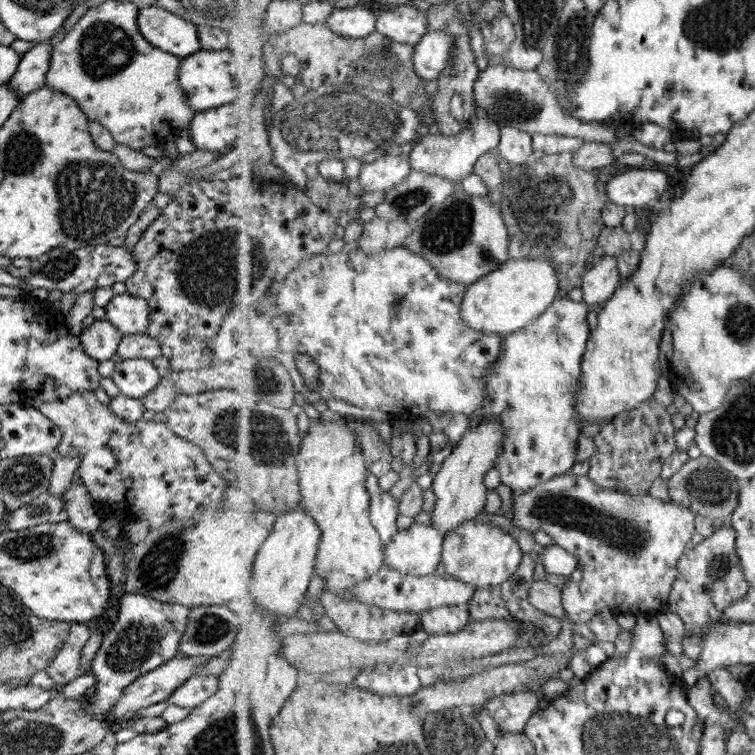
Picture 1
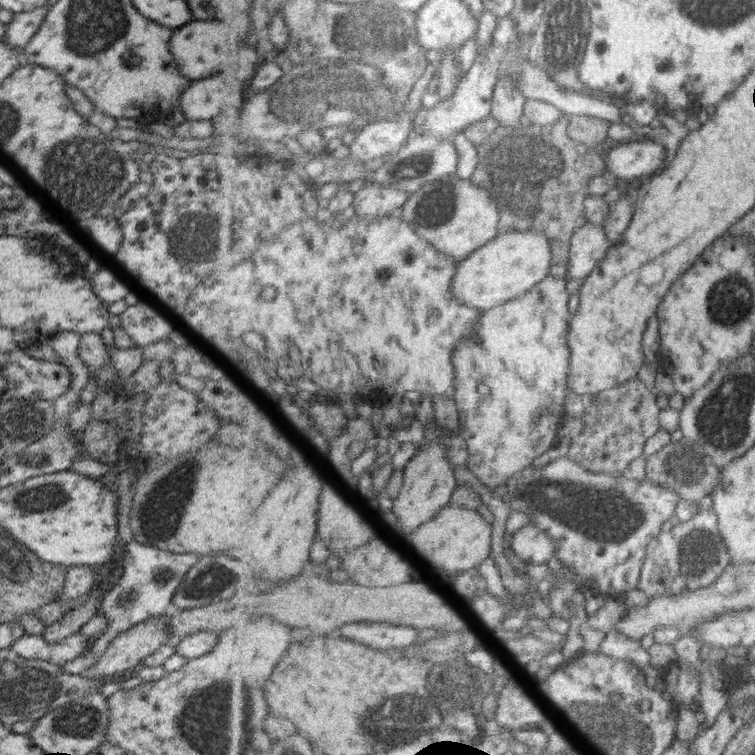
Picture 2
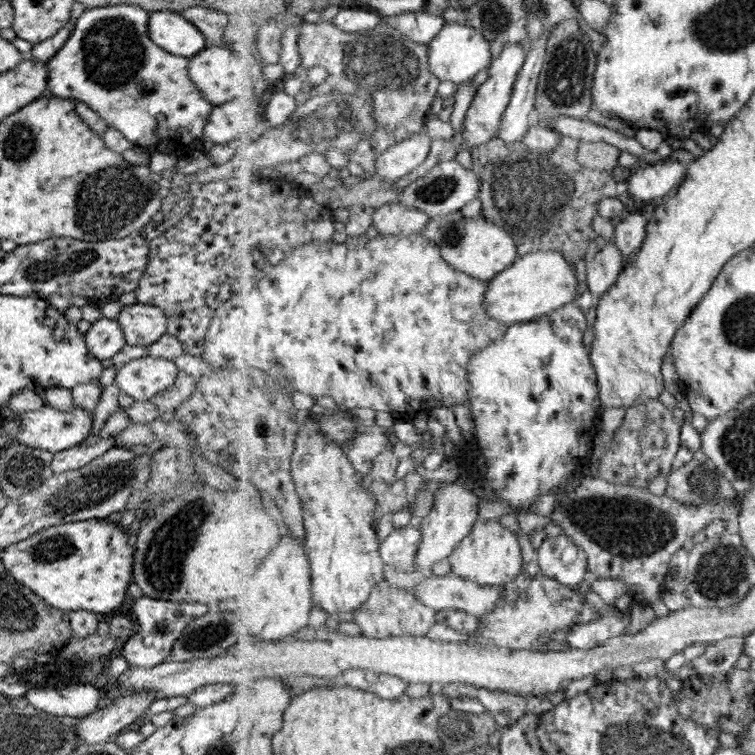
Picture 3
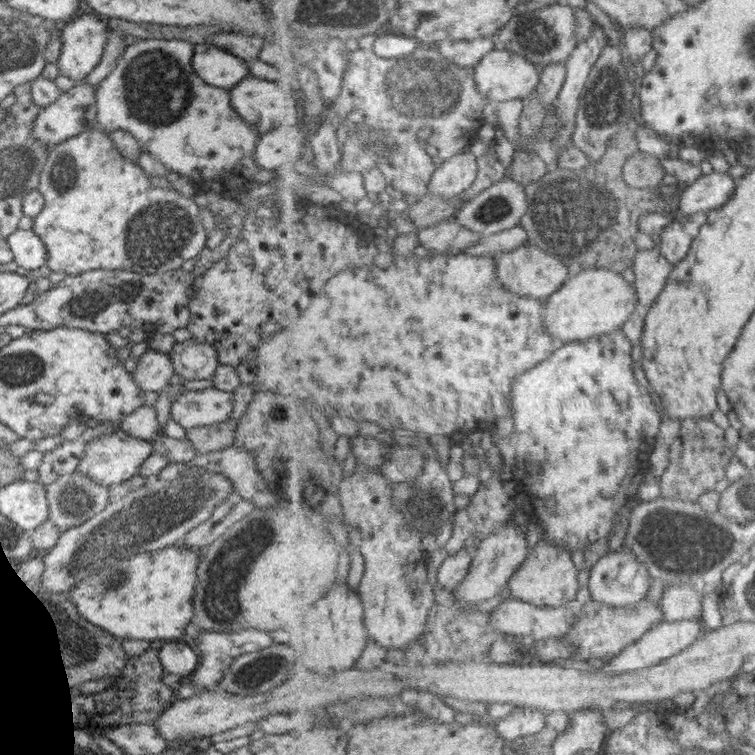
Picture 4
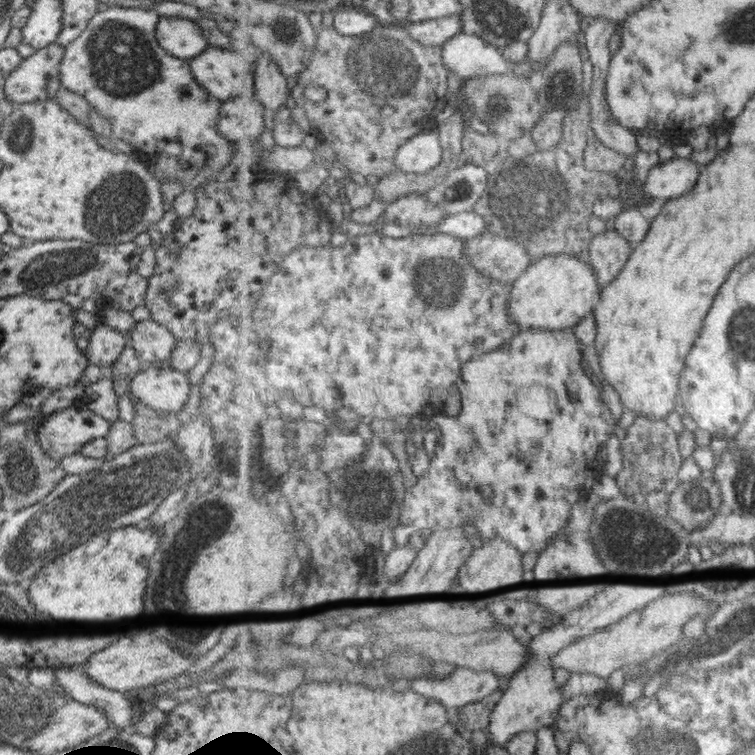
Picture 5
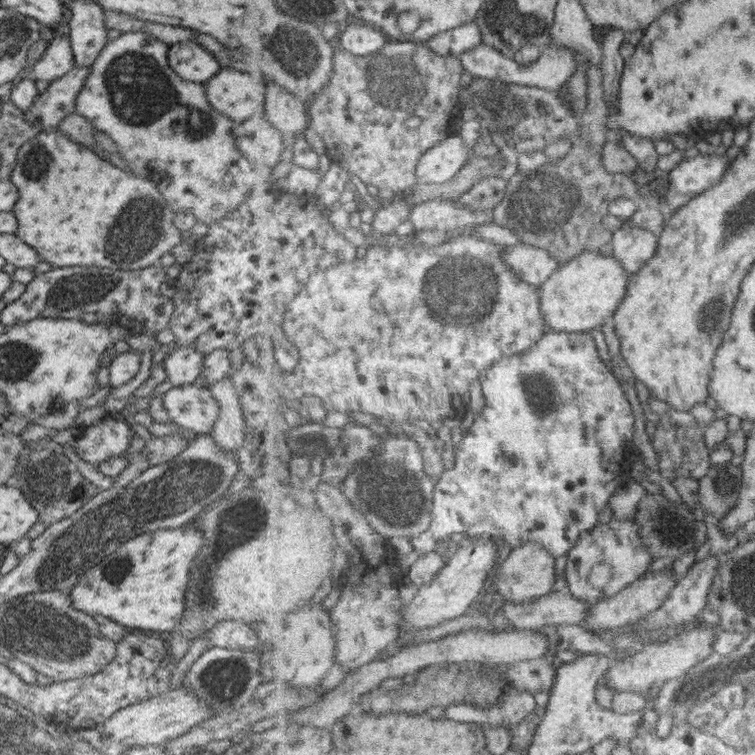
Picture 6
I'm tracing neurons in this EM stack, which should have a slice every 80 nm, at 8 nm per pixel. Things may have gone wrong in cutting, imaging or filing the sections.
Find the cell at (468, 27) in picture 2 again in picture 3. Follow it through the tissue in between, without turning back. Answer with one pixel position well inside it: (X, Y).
(458, 54)

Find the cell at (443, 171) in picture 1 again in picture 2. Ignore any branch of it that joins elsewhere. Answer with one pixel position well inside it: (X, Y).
(473, 101)

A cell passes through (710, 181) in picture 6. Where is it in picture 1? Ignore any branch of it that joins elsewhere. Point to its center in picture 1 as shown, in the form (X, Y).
(639, 188)

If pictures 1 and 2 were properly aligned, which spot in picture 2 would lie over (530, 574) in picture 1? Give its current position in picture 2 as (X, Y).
(500, 559)

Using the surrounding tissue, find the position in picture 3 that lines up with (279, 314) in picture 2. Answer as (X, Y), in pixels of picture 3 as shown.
(301, 337)

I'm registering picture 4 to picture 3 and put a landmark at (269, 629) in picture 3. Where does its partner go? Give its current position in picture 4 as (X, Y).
(325, 657)

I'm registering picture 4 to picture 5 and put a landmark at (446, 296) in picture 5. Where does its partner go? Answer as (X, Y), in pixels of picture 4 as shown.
(493, 312)

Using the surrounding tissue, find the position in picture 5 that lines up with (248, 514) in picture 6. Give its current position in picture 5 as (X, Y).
(218, 508)

